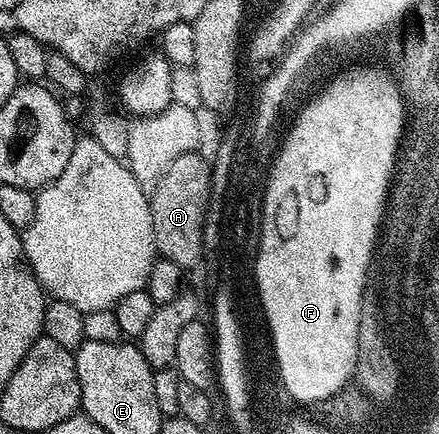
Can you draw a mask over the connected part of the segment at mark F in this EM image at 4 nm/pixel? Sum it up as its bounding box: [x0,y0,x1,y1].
[262,72,401,400]

